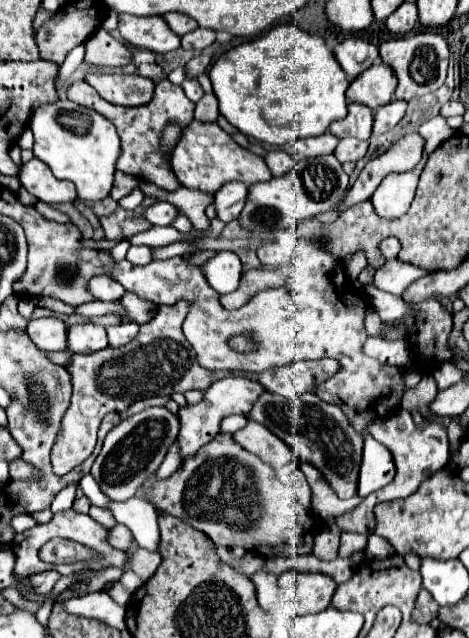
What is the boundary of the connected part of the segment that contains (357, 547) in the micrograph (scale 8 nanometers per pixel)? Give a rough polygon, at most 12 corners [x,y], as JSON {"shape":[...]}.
{"shape":[[341,533],[339,557],[349,559],[363,553],[367,537]]}

